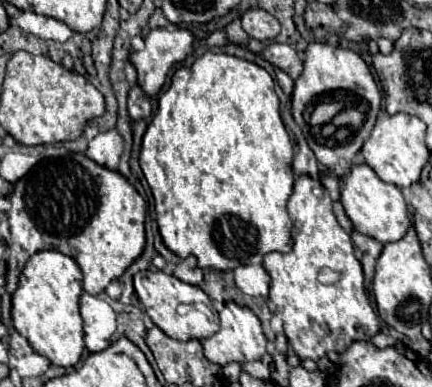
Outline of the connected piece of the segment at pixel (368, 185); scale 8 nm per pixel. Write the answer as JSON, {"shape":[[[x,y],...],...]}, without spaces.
{"shape":[[[355,164],[345,180],[343,192],[341,192],[341,204],[349,216],[349,220],[353,222],[353,226],[365,234],[371,236],[375,240],[379,240],[381,244],[387,242],[397,242],[399,238],[403,238],[403,234],[409,230],[411,226],[411,218],[409,218],[409,210],[407,204],[403,200],[401,190],[395,184],[387,184],[383,182],[373,168],[369,168],[367,164]]]}

